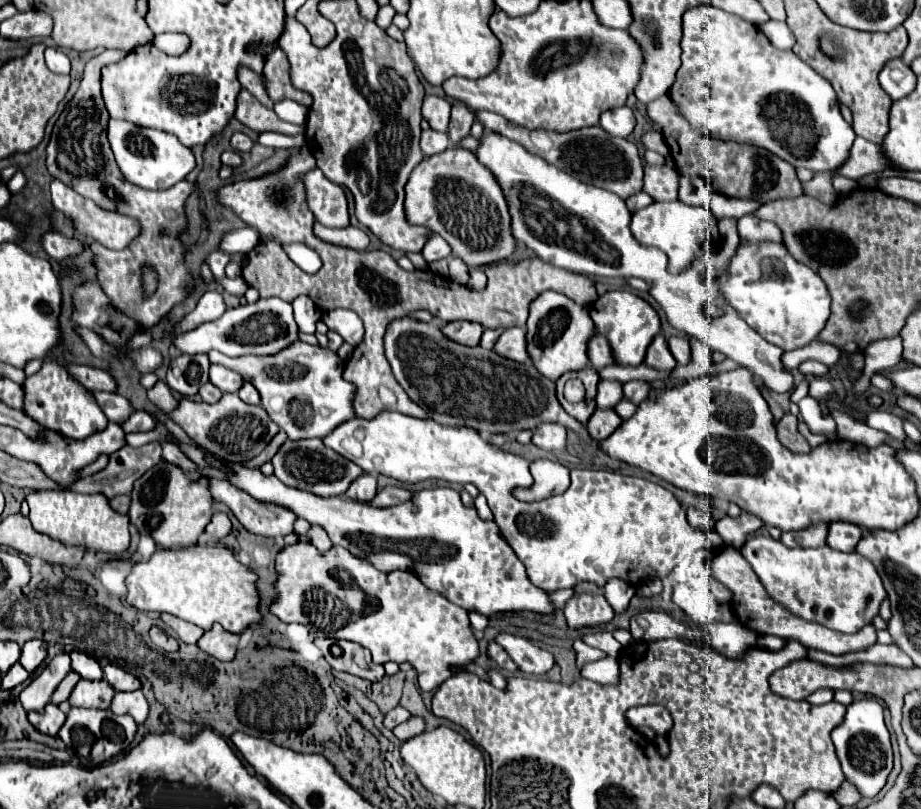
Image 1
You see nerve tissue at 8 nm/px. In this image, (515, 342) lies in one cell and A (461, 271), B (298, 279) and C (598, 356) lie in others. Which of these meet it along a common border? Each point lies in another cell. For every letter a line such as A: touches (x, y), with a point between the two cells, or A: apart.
A: apart
B: touches (514, 326)
C: apart

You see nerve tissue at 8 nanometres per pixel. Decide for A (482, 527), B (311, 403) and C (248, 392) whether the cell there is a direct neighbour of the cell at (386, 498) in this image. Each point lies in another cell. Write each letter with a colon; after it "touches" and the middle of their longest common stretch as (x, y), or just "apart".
A: touches (391, 505)
B: apart
C: apart

